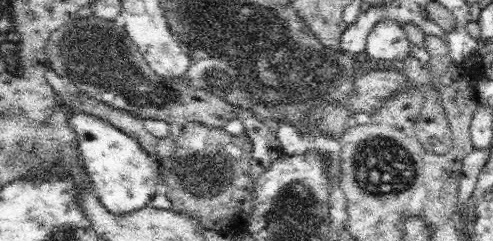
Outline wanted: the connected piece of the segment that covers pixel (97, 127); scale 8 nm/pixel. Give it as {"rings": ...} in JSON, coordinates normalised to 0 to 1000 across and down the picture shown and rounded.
{"rings":[[[144,465],[142,515],[156,552],[158,614],[187,780],[225,888],[260,892],[292,867],[316,809],[323,714],[308,697],[304,643],[274,573],[252,556],[217,498],[170,465]]]}

